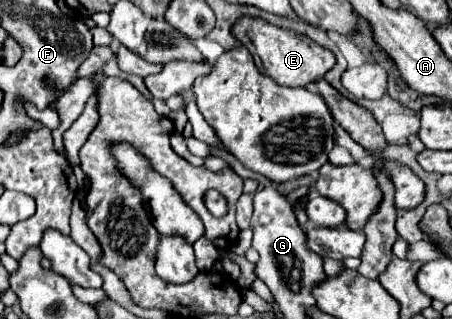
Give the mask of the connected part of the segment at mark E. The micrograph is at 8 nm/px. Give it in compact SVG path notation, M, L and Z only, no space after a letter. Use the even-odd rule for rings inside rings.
M240 16L232 26L232 34L238 38L238 42L242 46L248 48L258 70L282 86L308 86L316 78L322 78L336 62L336 58L334 58L334 54L330 54L330 50L318 46L308 36L272 26L260 18Z

